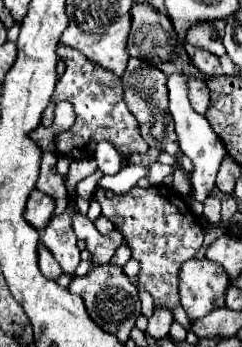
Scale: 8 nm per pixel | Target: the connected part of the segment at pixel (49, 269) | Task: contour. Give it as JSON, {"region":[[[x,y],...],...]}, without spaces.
{"region":[[[42,245],[38,247],[38,265],[48,279],[58,279],[62,275],[62,267],[58,267],[58,261]]]}

